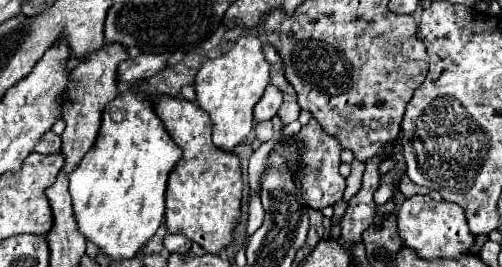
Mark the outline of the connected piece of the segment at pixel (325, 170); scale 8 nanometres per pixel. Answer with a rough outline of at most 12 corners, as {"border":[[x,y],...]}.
{"border":[[315,120],[301,128],[301,174],[307,206],[343,198],[339,142]]}

